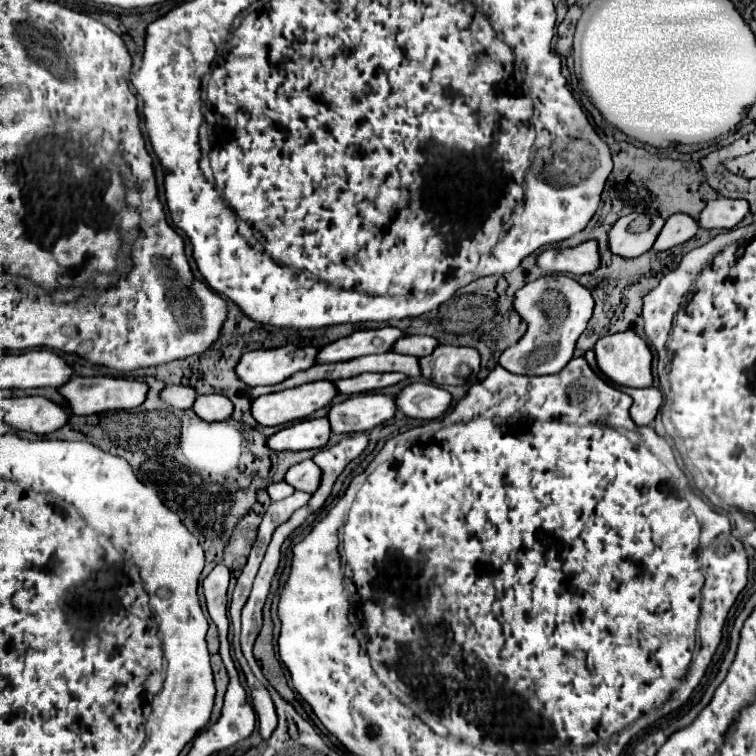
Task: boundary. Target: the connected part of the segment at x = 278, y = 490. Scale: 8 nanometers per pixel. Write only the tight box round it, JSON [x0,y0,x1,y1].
[266,481,294,501]

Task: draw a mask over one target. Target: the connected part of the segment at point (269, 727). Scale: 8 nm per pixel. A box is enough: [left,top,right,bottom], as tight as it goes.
[258,695,276,739]

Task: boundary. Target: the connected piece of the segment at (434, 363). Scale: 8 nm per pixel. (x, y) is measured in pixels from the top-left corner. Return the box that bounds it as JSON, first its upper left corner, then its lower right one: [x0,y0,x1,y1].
[420,345,480,385]

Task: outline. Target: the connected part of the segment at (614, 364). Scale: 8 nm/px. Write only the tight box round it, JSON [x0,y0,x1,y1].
[594,329,654,387]

